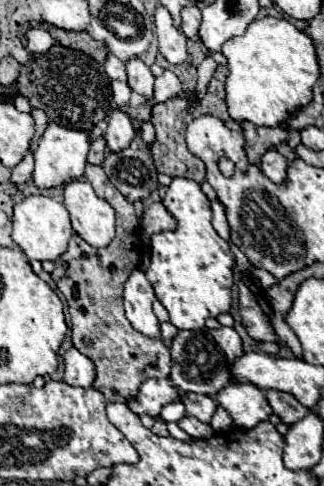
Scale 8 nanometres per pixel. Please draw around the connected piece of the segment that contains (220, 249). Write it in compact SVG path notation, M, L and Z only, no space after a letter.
M173 178L163 206L177 220L177 228L171 232L159 232L151 236L151 264L147 268L147 278L153 284L157 300L167 308L171 324L179 330L201 330L207 318L215 318L231 308L231 284L233 284L233 256L227 242L211 226L211 206L207 196L201 192L199 184L189 178Z

